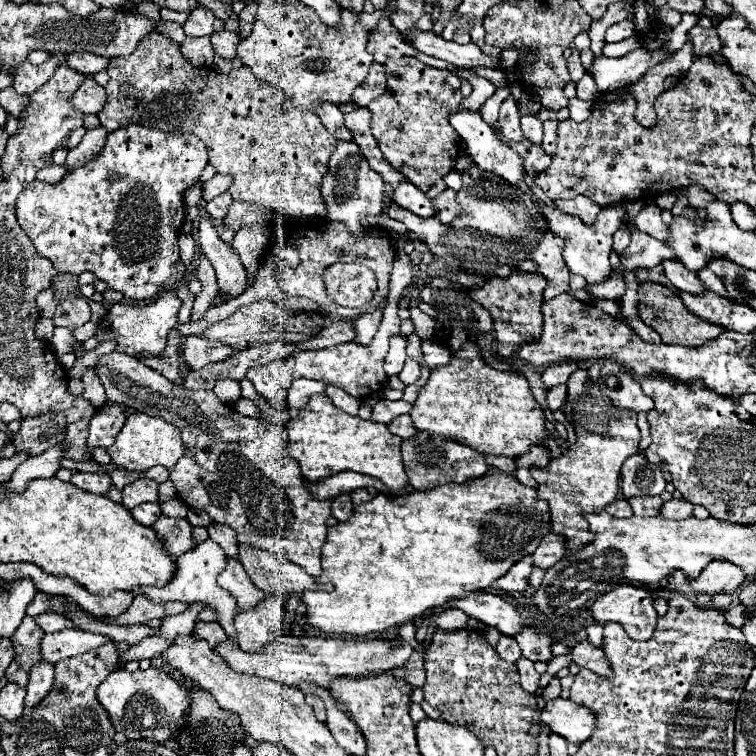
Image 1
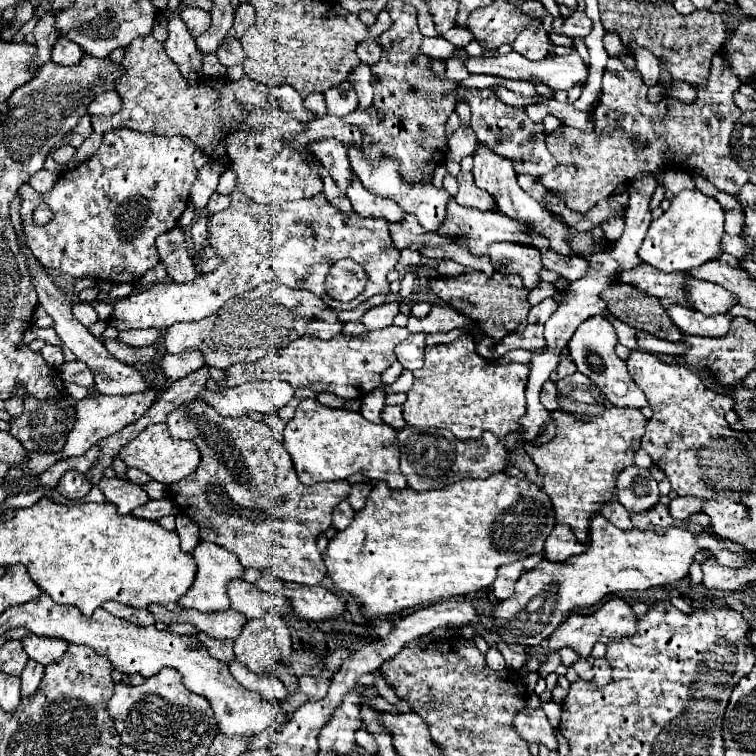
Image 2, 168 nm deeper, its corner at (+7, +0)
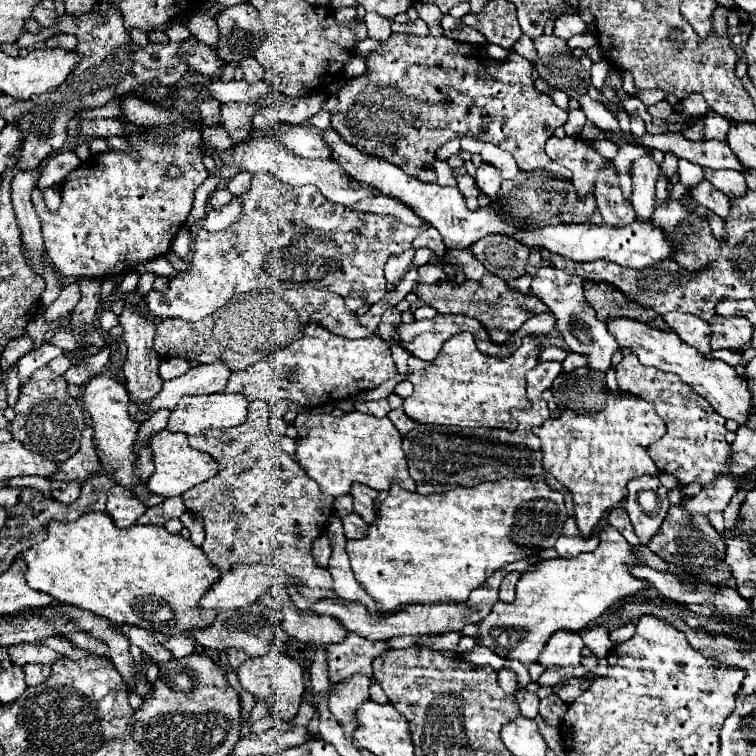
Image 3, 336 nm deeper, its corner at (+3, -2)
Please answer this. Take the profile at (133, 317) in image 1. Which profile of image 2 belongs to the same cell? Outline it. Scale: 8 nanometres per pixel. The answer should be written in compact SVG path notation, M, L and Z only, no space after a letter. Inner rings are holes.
M234 191L230 197L232 197L232 205L228 209L212 215L210 225L208 225L208 229L210 229L208 243L210 243L210 247L214 247L216 255L222 259L220 267L212 273L196 275L196 279L190 283L162 281L162 283L154 283L148 289L136 291L130 297L118 299L114 303L114 313L108 319L108 325L116 327L118 331L128 331L128 329L146 329L146 327L166 329L176 321L200 321L208 315L214 315L228 299L238 297L238 295L258 287L264 281L280 281L292 289L312 291L314 295L324 299L334 311L354 309L362 301L370 299L376 293L390 293L390 283L388 283L386 275L398 263L400 251L392 243L392 237L388 231L388 221L366 219L366 223L364 223L364 221L360 221L362 217L352 211L346 211L346 213L338 211L334 205L328 203L324 193L316 193L316 197L310 197L304 201L294 201L294 203L284 203L284 205L260 205L260 203L254 203L250 197L244 197L244 193L240 193L240 191ZM346 257L352 261L358 261L358 265L362 265L366 269L368 285L366 285L366 291L360 297L356 297L354 301L338 303L326 295L324 279L326 279L332 263L336 263L336 259L346 259Z

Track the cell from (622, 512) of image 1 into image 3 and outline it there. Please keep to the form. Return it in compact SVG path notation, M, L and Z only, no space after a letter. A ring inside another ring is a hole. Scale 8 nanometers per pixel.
M616 507L616 509L612 509L612 511L608 513L608 523L610 523L614 529L618 529L618 531L626 537L626 541L628 541L630 545L640 545L640 541L636 539L636 533L634 533L634 527L632 527L632 523L630 523L630 519L628 519L628 513L626 513L622 507Z

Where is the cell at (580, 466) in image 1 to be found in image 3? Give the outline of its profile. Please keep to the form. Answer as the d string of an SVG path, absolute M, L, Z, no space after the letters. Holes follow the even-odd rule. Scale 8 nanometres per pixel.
M588 367L576 369L572 373L562 373L556 377L552 385L552 393L562 411L558 419L548 419L534 433L542 441L542 465L544 471L554 475L574 499L574 517L578 529L584 537L590 537L594 527L600 523L606 511L616 507L626 495L626 483L640 475L658 475L654 461L648 457L646 447L664 435L664 421L656 415L654 407L640 397L616 397L606 387L604 375L596 375L596 371L588 371Z

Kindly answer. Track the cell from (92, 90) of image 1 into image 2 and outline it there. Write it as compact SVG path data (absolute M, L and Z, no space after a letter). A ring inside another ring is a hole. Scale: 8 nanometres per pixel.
M106 91L106 93L100 93L92 105L88 107L88 113L90 115L114 115L122 109L122 101L120 101L120 95L116 91Z

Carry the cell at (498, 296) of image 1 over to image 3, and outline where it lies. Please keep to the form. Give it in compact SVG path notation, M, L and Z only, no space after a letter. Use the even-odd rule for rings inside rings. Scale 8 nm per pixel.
M486 273L482 281L464 281L464 283L452 283L452 281L436 281L432 285L420 285L416 291L418 299L426 305L434 307L438 313L452 313L452 315L466 315L472 319L478 319L484 329L488 331L490 339L494 343L504 343L512 333L516 333L534 313L546 311L544 303L536 295L524 295L512 287L508 287L506 281L500 277Z

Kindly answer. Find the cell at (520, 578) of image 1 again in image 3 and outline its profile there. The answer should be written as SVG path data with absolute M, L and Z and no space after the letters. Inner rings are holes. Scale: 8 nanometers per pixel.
M512 571L512 573L508 573L502 579L502 585L500 585L500 601L512 603L512 599L516 597L516 581L518 579L520 579L520 573L518 571Z

